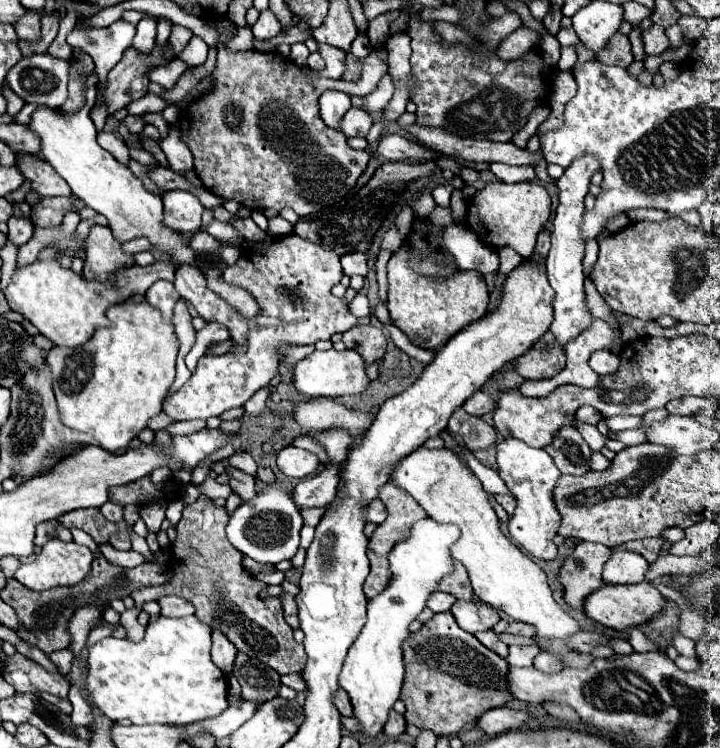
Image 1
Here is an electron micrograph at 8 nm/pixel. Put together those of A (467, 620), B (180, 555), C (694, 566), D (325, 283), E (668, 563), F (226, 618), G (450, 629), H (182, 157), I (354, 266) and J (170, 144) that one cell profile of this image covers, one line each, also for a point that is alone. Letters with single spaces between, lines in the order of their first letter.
A
B F
C E
D
G
H J
I

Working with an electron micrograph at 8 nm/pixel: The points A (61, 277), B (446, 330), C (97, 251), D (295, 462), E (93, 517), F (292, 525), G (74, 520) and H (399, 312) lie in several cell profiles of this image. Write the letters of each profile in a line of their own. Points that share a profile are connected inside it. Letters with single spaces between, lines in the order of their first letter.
A
B H
C
D
E G
F

